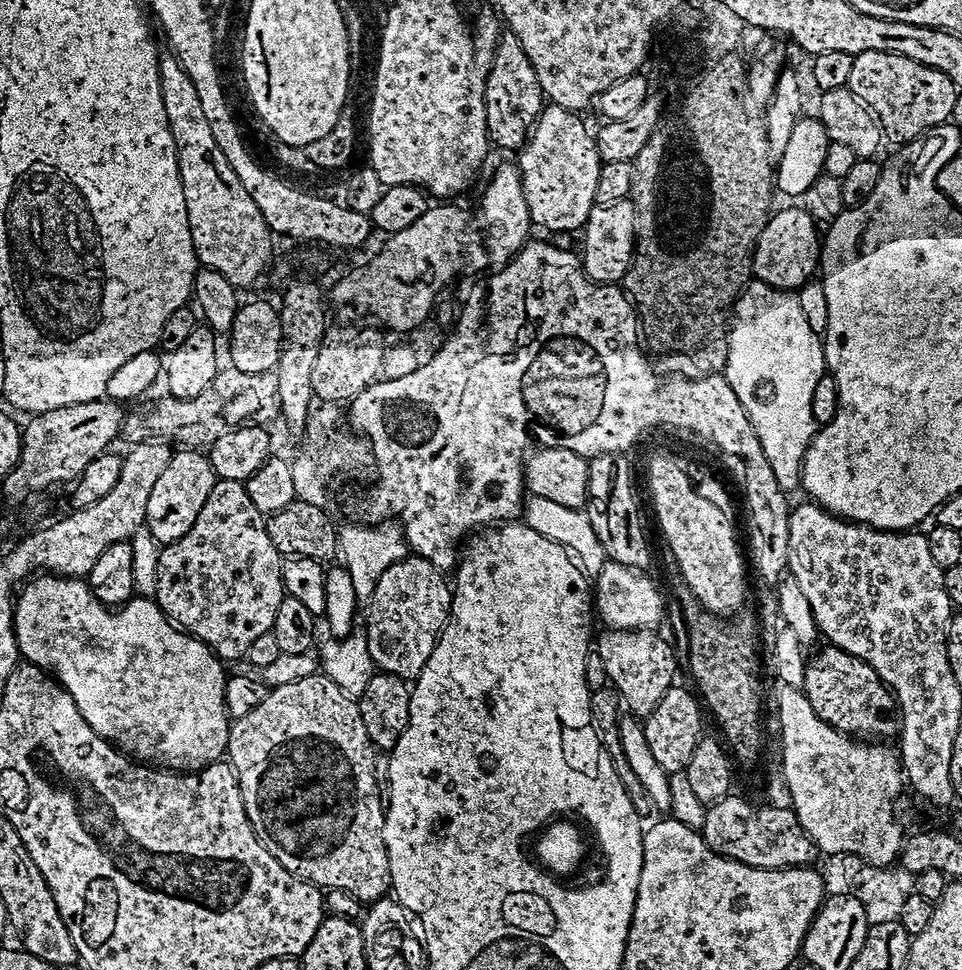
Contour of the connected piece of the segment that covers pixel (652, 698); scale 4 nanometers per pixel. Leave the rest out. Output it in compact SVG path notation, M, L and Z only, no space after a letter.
M618 628L605 631L605 636L594 644L595 655L600 655L600 664L609 676L605 677L619 690L627 711L637 718L647 718L675 681L672 679L676 676L676 652L658 633L646 628Z

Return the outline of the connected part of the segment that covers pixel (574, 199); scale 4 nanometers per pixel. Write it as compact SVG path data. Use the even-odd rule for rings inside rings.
M555 106L545 107L539 123L533 129L533 133L519 153L518 167L524 181L524 196L528 202L531 219L549 228L549 233L570 232L575 233L583 229L588 223L588 216L592 209L597 207L596 191L600 178L601 158L600 151L596 149L596 137L586 125L580 121L581 117L575 112L569 112L566 108Z

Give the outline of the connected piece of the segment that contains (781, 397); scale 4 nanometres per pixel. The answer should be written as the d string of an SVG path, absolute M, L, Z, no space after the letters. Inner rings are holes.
M761 282L749 283L741 291L734 304L736 313L731 313L727 325L728 362L722 371L734 394L738 394L738 402L742 402L754 426L758 442L762 442L762 450L766 450L766 458L770 461L770 470L774 470L774 478L778 478L778 486L785 490L801 487L800 462L812 433L818 427L812 419L812 395L814 386L826 372L821 337L817 329L816 332L812 329L803 306L790 293Z

